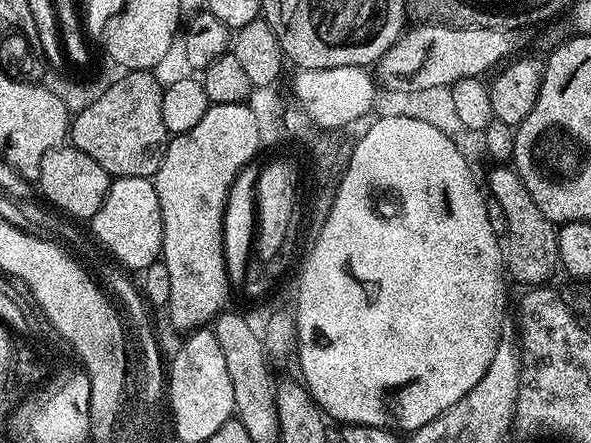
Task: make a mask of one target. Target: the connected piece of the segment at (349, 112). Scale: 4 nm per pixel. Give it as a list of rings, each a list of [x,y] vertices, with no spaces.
[[[367,67],[309,68],[295,74],[297,76],[292,80],[292,92],[308,107],[308,116],[316,123],[313,125],[317,129],[344,130],[355,125],[352,123],[362,119],[368,111],[373,111],[378,88]]]

